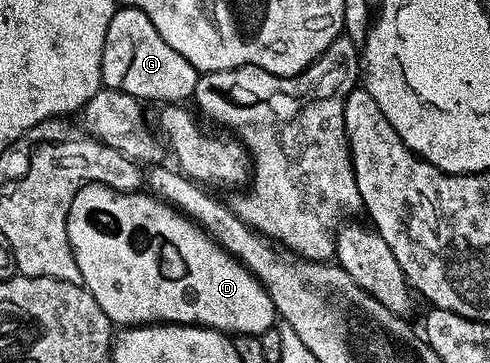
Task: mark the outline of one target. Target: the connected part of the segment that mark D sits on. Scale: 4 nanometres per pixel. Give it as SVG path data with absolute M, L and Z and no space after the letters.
M85 183L78 189L74 201L68 210L68 240L72 246L74 257L78 261L78 269L84 278L83 286L102 305L106 317L112 320L113 324L123 325L125 328L142 327L145 325L179 325L182 327L209 327L215 331L223 331L229 336L250 334L260 336L264 330L270 330L277 322L278 314L275 303L271 300L270 293L263 287L254 272L244 267L230 252L224 250L217 244L203 227L197 225L183 212L177 210L171 203L157 198L151 193L140 195L139 190L116 191L107 187L105 183Z

